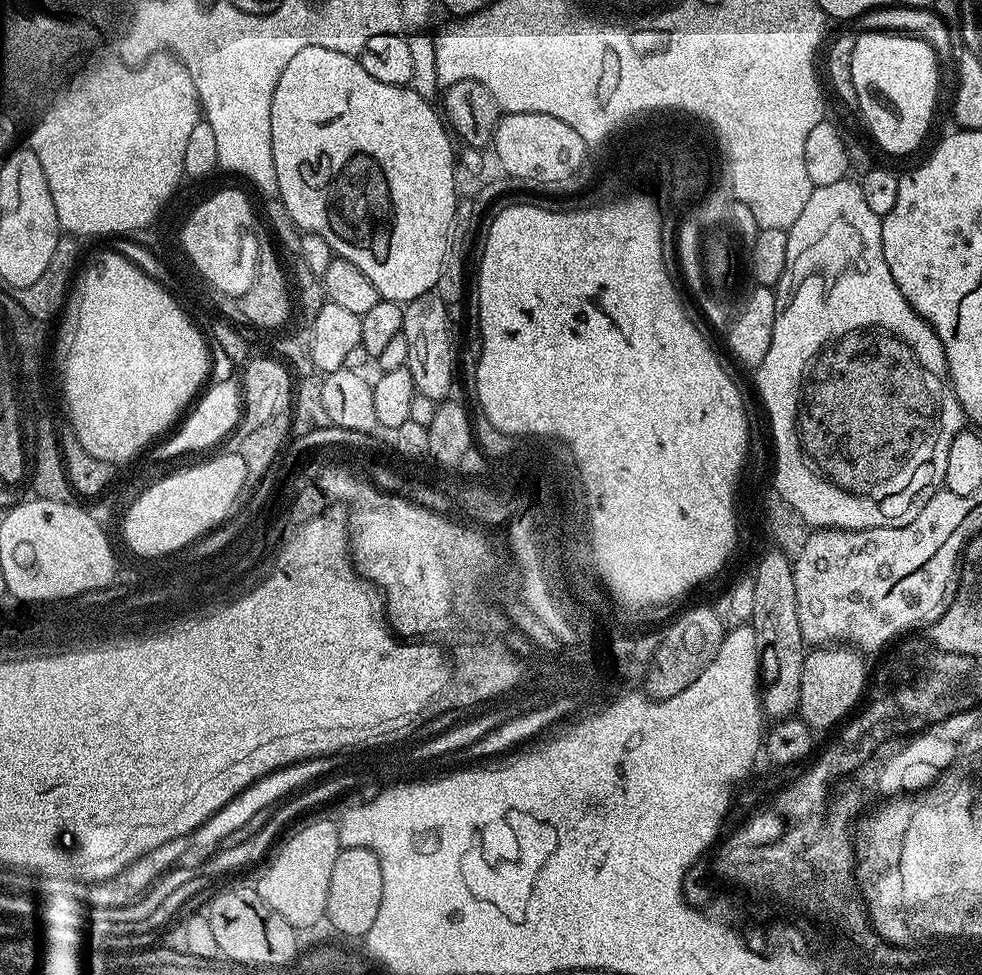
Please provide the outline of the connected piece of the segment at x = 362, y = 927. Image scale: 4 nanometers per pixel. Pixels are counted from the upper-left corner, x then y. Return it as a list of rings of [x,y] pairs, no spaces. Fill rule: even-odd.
[[[344,848],[334,862],[334,874],[330,878],[327,923],[332,923],[344,936],[362,938],[374,926],[374,918],[378,918],[378,910],[381,906],[380,860],[368,848]]]

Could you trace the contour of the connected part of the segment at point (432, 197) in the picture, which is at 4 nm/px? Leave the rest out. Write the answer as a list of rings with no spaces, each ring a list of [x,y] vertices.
[[[311,44],[298,50],[298,54],[294,54],[290,62],[286,62],[286,70],[282,70],[282,78],[278,78],[278,86],[270,102],[270,138],[274,150],[274,170],[278,178],[278,199],[281,200],[279,203],[283,210],[298,229],[326,238],[326,242],[330,242],[333,253],[339,259],[354,262],[354,266],[358,266],[358,270],[362,270],[362,274],[366,274],[366,278],[374,282],[383,299],[397,302],[427,296],[435,289],[444,269],[449,233],[458,219],[458,193],[454,182],[457,153],[452,152],[452,140],[448,137],[449,129],[441,113],[437,109],[436,113],[431,102],[426,97],[419,96],[414,89],[412,86],[378,82],[378,78],[366,74],[357,57],[342,54],[329,48],[327,44]]]

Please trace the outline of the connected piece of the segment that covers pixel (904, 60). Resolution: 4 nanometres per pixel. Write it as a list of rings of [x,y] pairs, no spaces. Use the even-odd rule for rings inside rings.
[[[864,30],[856,36],[854,42],[854,58],[850,58],[850,74],[854,82],[854,90],[856,91],[855,107],[860,108],[860,112],[864,115],[864,124],[868,127],[870,135],[876,139],[876,144],[884,152],[889,152],[892,156],[904,156],[907,152],[912,152],[924,140],[924,135],[928,132],[928,127],[932,124],[932,111],[936,108],[936,91],[940,88],[940,64],[938,61],[938,53],[932,45],[928,44],[920,37],[911,34],[897,34],[887,30]]]

